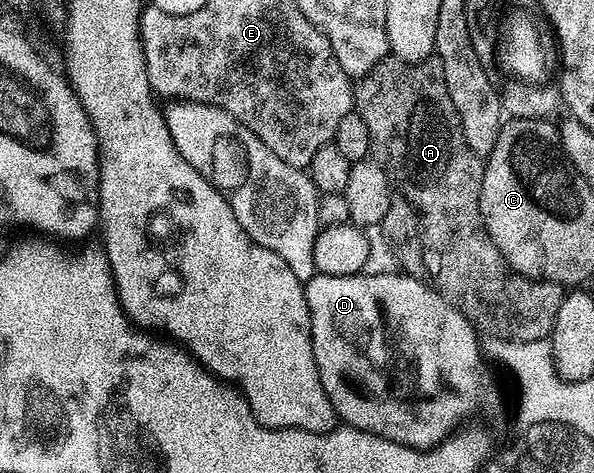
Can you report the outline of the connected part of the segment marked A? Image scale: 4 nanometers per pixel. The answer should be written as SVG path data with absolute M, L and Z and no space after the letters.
M391 56L385 58L366 77L355 83L354 110L355 113L362 116L362 120L366 120L366 128L370 128L371 157L384 169L389 182L392 183L392 203L384 217L382 232L388 237L389 244L392 245L399 269L410 275L411 278L425 282L431 290L438 291L451 306L458 308L458 312L462 312L472 321L472 325L476 327L477 331L483 332L485 335L487 335L486 333L492 334L488 336L493 339L506 342L529 342L530 340L548 338L554 328L558 308L562 308L562 300L566 293L565 287L558 285L557 282L541 282L520 274L502 256L502 252L498 252L498 248L490 240L480 215L480 193L482 192L485 159L476 154L474 148L470 148L470 144L466 144L466 136L462 134L462 120L458 120L458 108L454 108L454 100L450 100L450 88L446 88L446 72L442 68L440 59L433 56L424 62L404 62L401 58Z

